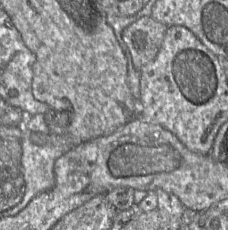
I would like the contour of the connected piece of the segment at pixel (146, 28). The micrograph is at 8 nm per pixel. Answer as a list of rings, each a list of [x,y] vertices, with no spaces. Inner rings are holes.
[[[150,16],[138,19],[123,30],[122,40],[138,72],[157,56],[166,30],[166,25]]]

